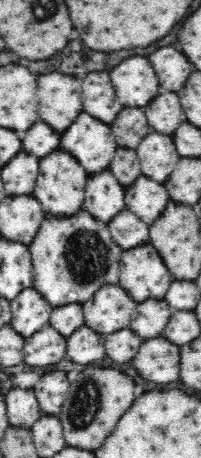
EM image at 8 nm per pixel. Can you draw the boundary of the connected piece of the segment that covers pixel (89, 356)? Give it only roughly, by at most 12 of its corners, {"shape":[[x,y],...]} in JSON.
{"shape":[[82,327],[66,337],[65,357],[88,365],[106,357],[104,336]]}

